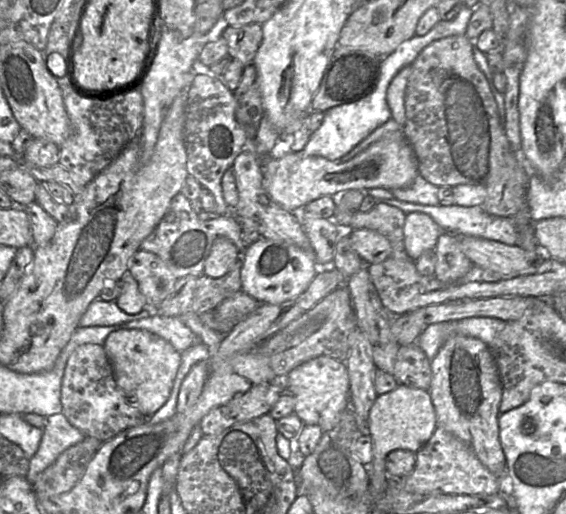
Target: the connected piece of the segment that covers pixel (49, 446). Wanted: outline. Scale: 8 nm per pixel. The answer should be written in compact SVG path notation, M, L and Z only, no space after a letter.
M63 413L45 418L40 445L30 459L27 481L34 483L36 477L54 463L64 450L81 442L84 438L85 435L71 424Z

